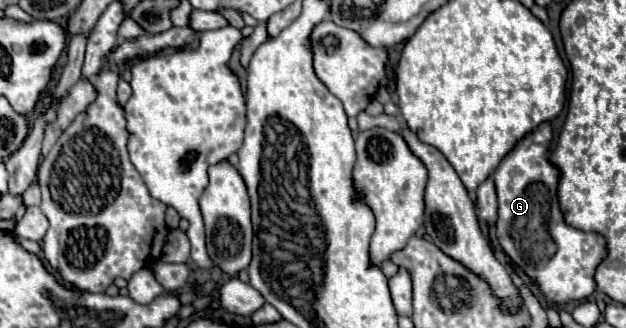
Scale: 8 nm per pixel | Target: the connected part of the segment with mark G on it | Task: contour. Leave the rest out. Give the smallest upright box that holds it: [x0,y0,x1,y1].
[493,123,607,305]

